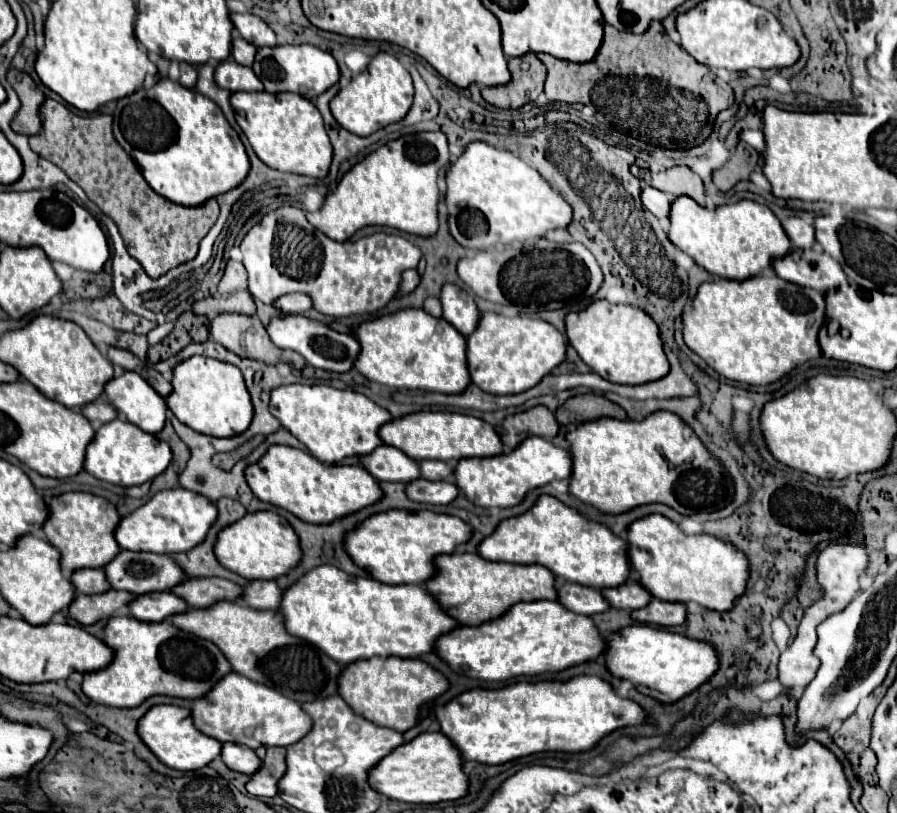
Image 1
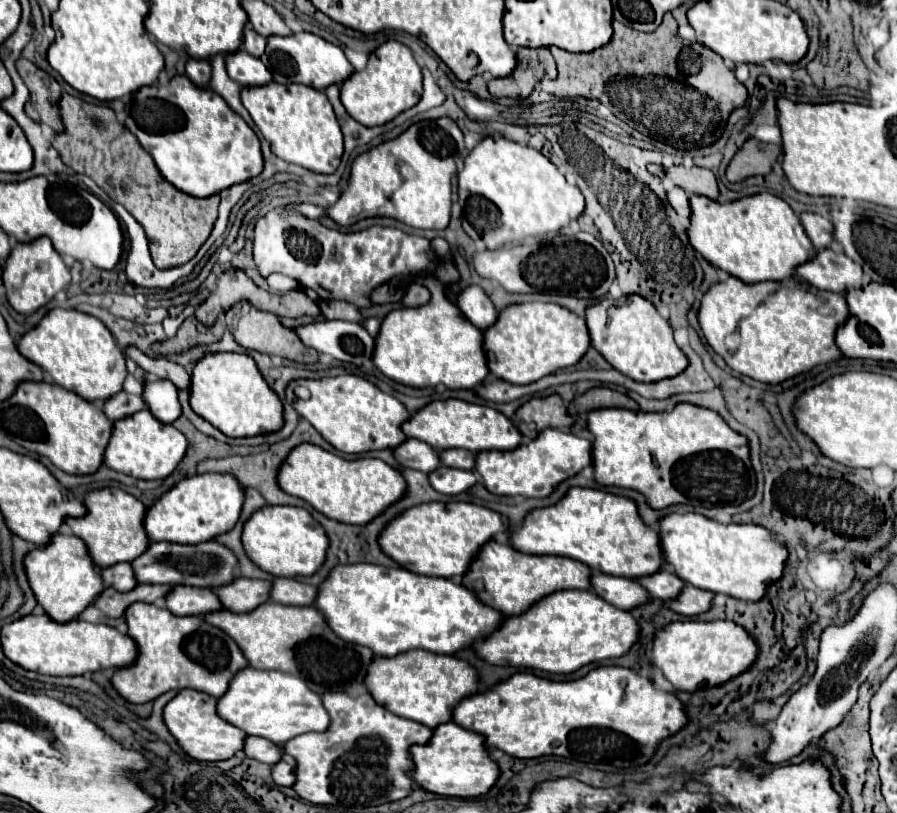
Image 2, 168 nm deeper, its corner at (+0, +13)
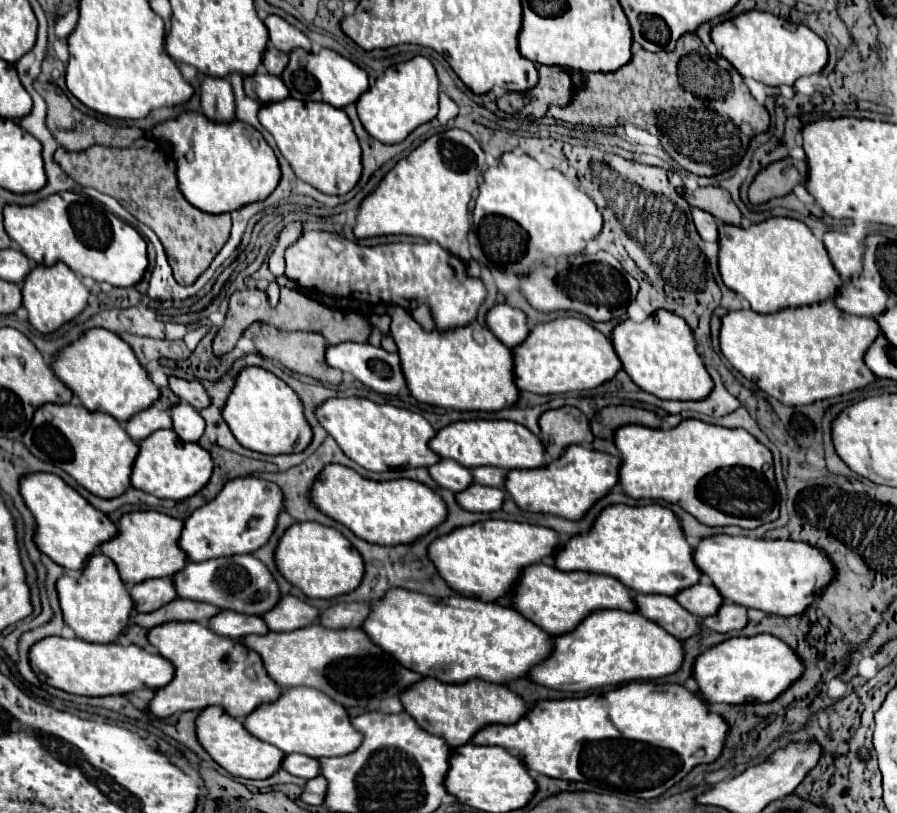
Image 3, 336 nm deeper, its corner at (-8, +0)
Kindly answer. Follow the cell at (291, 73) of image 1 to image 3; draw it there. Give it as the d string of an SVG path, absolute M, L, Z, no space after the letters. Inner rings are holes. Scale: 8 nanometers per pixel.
M295 49L281 79L291 91L291 97L301 101L323 101L337 109L357 103L359 95L369 89L369 75L361 67L357 67L355 63L351 63L349 59L331 49L321 49L319 53L307 53L303 49Z

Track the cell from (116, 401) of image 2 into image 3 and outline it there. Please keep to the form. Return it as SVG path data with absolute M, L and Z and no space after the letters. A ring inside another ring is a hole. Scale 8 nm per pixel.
M149 407L127 421L127 435L139 443L139 441L147 439L153 431L171 429L171 427L173 427L173 421L167 411L161 411L157 407Z

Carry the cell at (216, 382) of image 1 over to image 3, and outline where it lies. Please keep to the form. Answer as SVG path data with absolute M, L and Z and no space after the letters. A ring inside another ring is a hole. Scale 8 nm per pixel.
M247 367L239 373L227 405L223 407L223 417L243 447L263 455L301 453L313 439L299 395L277 375L261 367Z

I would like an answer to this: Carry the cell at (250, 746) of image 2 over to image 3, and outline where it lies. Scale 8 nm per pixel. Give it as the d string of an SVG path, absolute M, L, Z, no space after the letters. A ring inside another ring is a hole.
M299 753L287 755L285 761L283 761L283 769L289 771L291 775L297 775L297 777L303 777L303 779L313 779L313 777L321 775L319 759L313 759L313 757L307 757L307 755L299 755Z

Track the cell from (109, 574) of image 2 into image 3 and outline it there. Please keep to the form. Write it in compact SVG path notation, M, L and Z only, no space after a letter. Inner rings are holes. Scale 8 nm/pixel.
M149 579L143 583L133 585L131 597L135 601L137 613L149 613L157 607L163 607L165 603L171 603L177 599L177 591L173 591L173 579Z

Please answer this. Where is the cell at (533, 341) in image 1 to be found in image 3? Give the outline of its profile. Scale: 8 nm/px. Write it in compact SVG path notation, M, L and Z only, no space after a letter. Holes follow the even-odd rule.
M567 317L549 323L539 323L529 337L513 349L515 353L515 383L521 391L537 395L557 395L571 391L595 389L611 381L623 367L613 343L607 335L597 331L583 319Z

